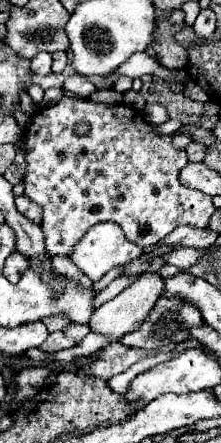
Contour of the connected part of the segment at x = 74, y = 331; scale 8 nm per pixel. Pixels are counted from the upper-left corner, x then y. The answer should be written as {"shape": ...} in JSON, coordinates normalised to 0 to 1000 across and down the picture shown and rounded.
{"shape":[[[303,734],[294,743],[285,743],[285,752],[303,756],[303,761],[321,761],[330,770],[339,770],[339,779],[357,779],[367,770],[376,770],[376,761],[403,752],[403,738],[394,734]]]}

